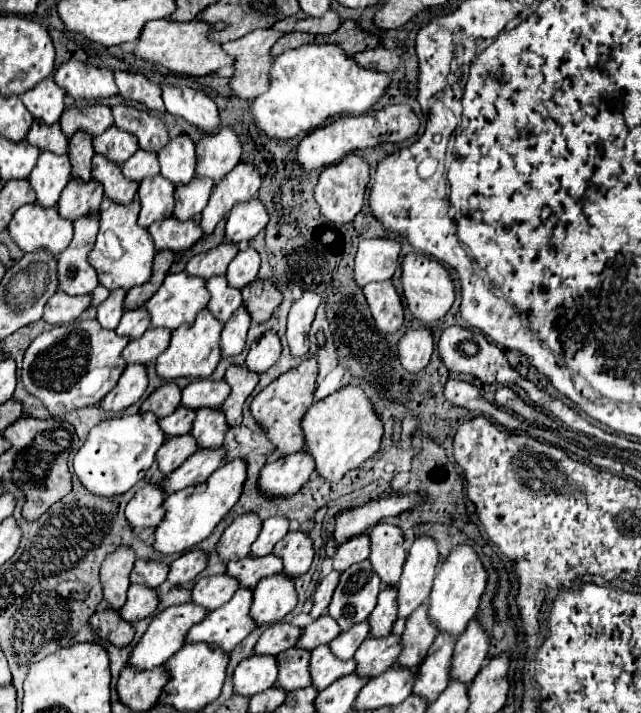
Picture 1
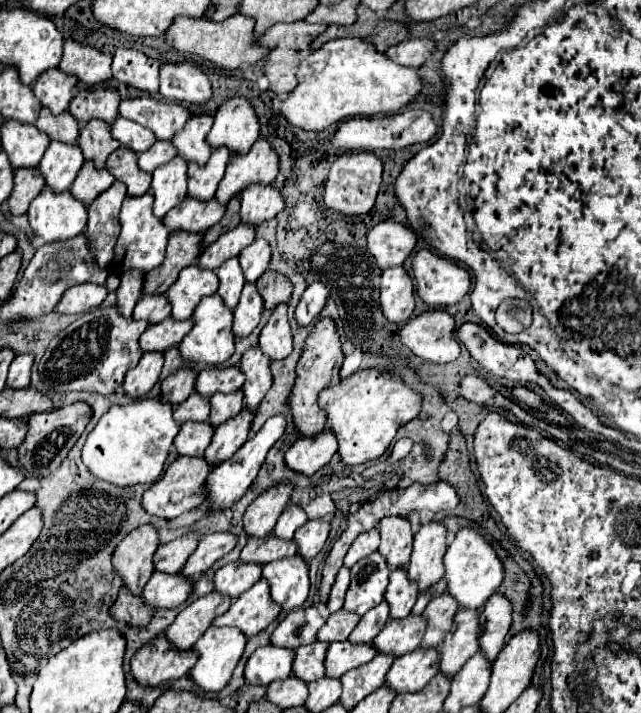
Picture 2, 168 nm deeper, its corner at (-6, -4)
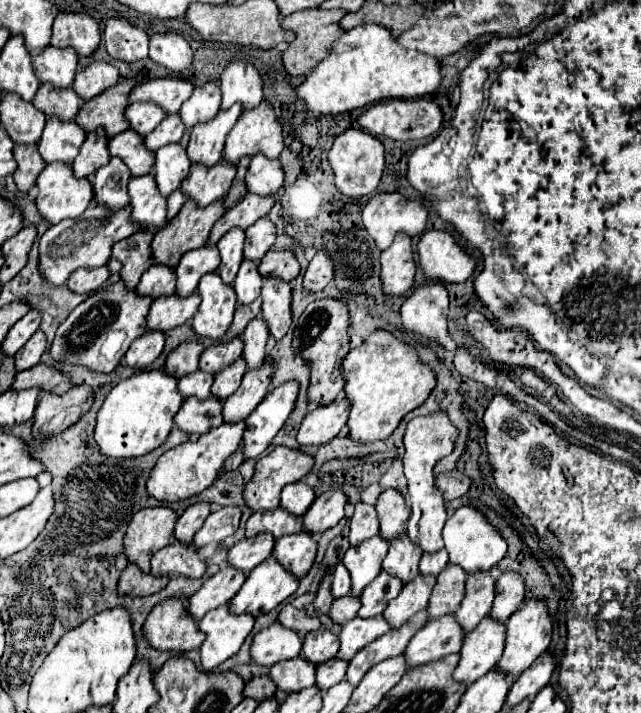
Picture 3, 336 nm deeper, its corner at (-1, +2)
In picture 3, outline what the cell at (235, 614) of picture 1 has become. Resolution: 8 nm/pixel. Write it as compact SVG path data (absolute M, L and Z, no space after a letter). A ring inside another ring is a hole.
M269 556L249 572L241 590L231 598L231 608L233 612L251 612L257 618L287 600L297 588L299 580Z

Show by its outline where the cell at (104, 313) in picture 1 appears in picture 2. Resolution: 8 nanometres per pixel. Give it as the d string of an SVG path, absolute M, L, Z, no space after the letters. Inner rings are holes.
M122 274L122 282L116 290L116 296L118 296L116 310L120 316L124 318L132 316L132 310L142 296L142 282L144 282L142 274Z

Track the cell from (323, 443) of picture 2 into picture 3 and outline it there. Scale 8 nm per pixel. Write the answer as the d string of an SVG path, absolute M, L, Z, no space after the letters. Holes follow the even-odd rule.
M333 400L331 404L317 406L313 408L305 418L299 428L297 440L299 444L325 444L327 440L333 440L341 432L341 428L347 424L349 416L349 400Z

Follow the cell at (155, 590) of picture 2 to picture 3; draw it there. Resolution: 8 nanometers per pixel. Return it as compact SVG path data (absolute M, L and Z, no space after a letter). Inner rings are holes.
M173 540L151 558L151 572L155 576L167 574L173 578L183 574L189 578L201 578L205 570L207 564L199 556L199 550L193 544L183 544L179 540Z

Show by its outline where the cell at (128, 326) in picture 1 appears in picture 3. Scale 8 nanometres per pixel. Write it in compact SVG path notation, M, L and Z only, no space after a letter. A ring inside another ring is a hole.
M153 264L143 276L141 282L137 286L137 292L141 292L143 296L163 296L163 294L173 294L175 292L175 284L177 284L177 274L175 268L171 266L163 266L163 264Z

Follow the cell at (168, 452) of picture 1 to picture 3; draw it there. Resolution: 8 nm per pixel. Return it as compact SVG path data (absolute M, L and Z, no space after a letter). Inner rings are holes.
M191 396L181 404L181 410L175 414L175 424L189 432L191 436L201 436L201 432L207 432L209 428L217 428L217 424L223 422L223 402L219 398L209 396L207 400L199 400Z

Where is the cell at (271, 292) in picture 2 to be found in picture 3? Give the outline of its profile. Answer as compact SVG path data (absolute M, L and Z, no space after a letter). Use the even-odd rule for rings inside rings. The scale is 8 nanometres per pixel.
M269 250L259 264L259 272L263 278L267 276L283 276L283 280L297 278L301 266L293 252L289 250Z

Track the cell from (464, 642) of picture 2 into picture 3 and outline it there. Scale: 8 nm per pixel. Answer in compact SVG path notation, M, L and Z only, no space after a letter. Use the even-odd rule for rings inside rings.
M473 572L467 576L467 592L459 610L455 612L465 632L471 632L477 622L481 622L491 612L493 598L495 578L491 572Z

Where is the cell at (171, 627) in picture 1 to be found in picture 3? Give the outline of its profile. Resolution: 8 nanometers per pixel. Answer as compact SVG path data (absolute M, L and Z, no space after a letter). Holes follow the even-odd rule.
M231 564L221 566L219 572L213 574L209 580L205 580L201 590L197 590L189 598L189 610L195 622L199 622L201 616L205 616L205 612L229 602L239 592L245 580L247 580L245 572L233 568Z

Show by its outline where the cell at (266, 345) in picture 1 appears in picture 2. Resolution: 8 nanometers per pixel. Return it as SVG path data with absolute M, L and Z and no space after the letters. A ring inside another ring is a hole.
M286 304L274 308L272 318L260 332L260 350L272 362L286 358L292 352L292 332L286 318Z

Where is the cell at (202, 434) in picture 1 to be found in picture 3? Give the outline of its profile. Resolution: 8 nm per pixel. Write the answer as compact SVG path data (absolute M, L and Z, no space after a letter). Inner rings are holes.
M237 358L233 364L223 368L215 376L215 382L213 382L213 388L211 388L211 396L219 398L219 400L229 398L241 386L241 378L243 378L245 370L247 370L247 364L245 364L243 358Z

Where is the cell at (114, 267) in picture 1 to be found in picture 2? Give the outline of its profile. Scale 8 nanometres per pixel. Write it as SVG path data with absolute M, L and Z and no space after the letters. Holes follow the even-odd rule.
M150 192L138 198L126 198L120 210L120 234L114 246L114 270L118 274L126 270L140 270L142 274L148 274L150 270L158 268L164 260L164 250L168 244L166 226L162 226L160 218L154 218L152 214L152 200Z

